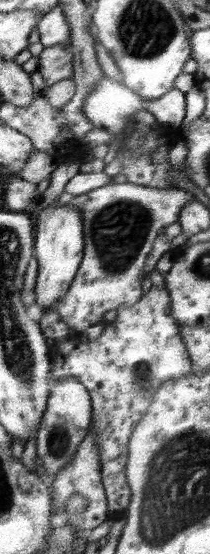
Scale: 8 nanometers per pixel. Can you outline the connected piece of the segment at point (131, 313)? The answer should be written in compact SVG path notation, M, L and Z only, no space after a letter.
M152 287L145 296L142 296L142 299L131 306L121 306L116 310L116 318L114 321L108 322L105 324L103 333L100 334L99 338L96 340L85 343L80 343L75 345L70 352L66 354L54 355L53 368L51 369L50 377L54 380L61 378L76 378L80 383L85 385L89 389L89 395L92 397L92 406L93 406L93 428L96 433L98 433L98 447L100 447L100 474L103 486L105 488L105 497L107 498L107 515L108 518L116 517L118 511L128 510L130 502L130 488L128 483L128 473L125 472L128 467L128 458L129 458L129 440L130 435L134 432L134 427L138 426L138 423L141 422L142 417L146 415L146 411L149 410L150 403L154 400L154 395L157 394L158 387L162 386L162 383L170 379L178 379L182 376L187 376L192 372L193 362L190 360L188 348L186 348L185 341L182 340L181 328L177 324L177 321L173 318L173 313L170 312L172 308L172 298L169 296L169 290L167 287Z

